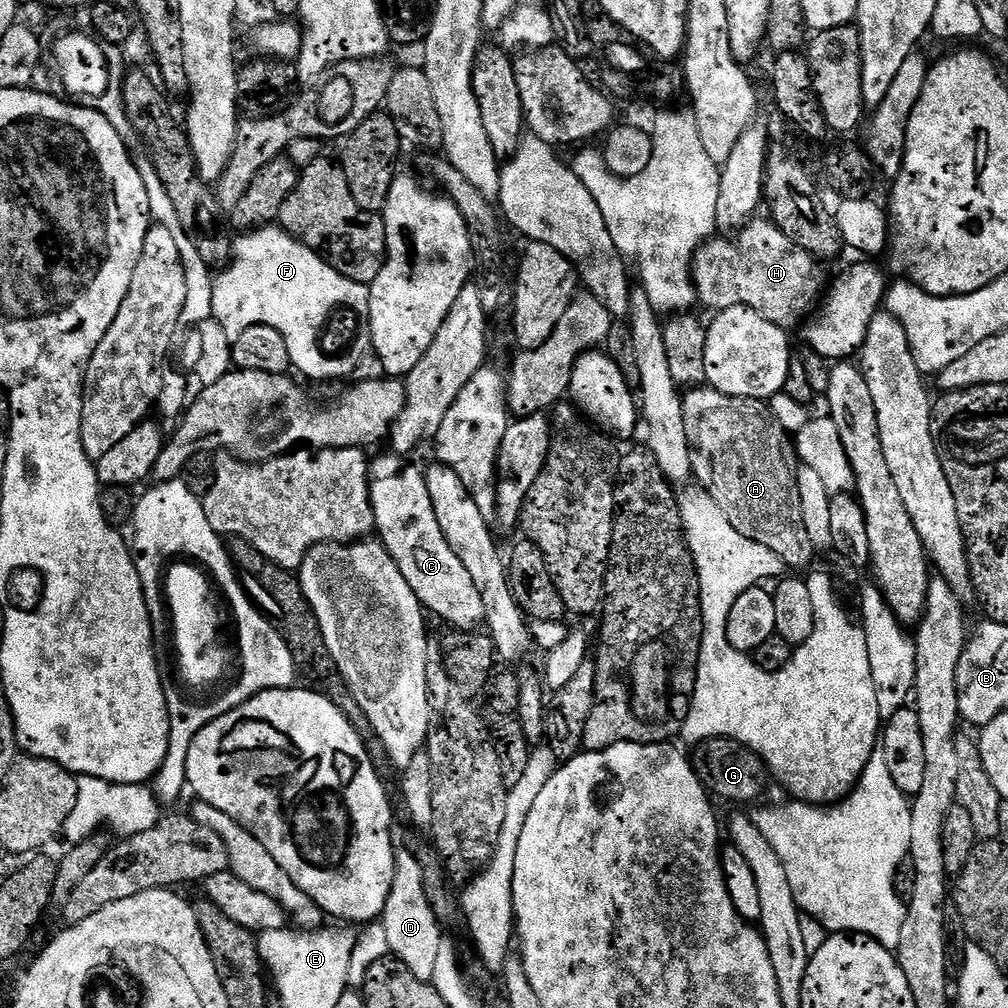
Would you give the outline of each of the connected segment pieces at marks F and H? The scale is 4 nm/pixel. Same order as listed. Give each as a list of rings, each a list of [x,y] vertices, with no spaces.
[[[265,226],[237,235],[232,246],[232,263],[213,279],[212,285],[212,319],[226,330],[226,338],[234,341],[242,330],[250,330],[250,326],[270,326],[286,338],[292,368],[312,380],[348,376],[367,366],[368,360],[360,352],[372,352],[370,286],[346,278],[283,228]]]
[[[754,218],[731,238],[709,238],[704,241],[692,260],[696,298],[701,305],[704,303],[712,308],[713,313],[725,312],[734,306],[746,306],[762,314],[766,322],[792,330],[821,299],[820,283],[824,280],[824,272],[820,268],[823,267],[816,257],[802,250],[802,246],[790,242],[790,238],[786,238],[786,234],[782,234],[780,227],[773,224],[771,219],[760,219]]]

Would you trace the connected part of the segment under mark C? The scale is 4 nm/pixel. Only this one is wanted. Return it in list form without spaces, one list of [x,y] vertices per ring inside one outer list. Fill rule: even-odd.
[[[387,454],[375,458],[369,465],[369,488],[375,514],[378,539],[394,558],[402,578],[414,590],[421,604],[456,630],[476,630],[485,623],[482,594],[470,578],[470,570],[462,566],[458,554],[450,550],[442,526],[438,526],[438,514],[434,514],[434,502],[430,502],[428,477],[412,464],[404,464],[401,457]]]

